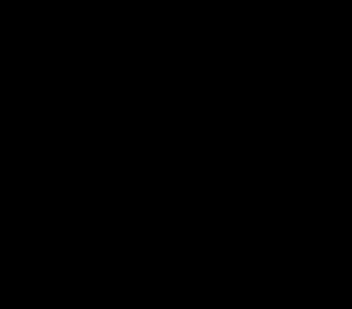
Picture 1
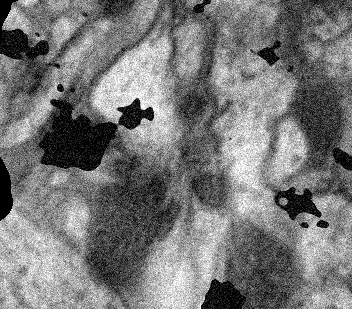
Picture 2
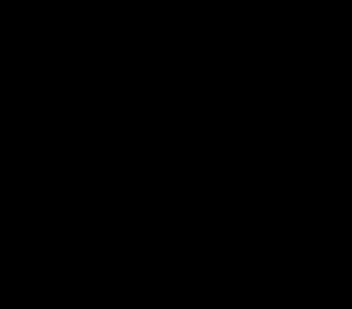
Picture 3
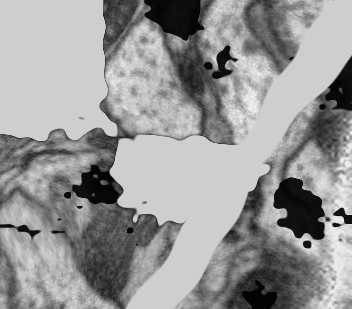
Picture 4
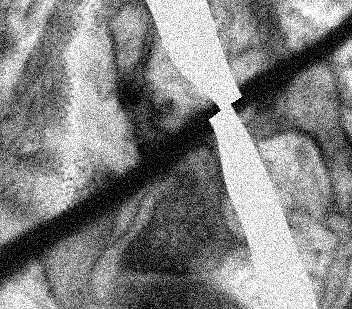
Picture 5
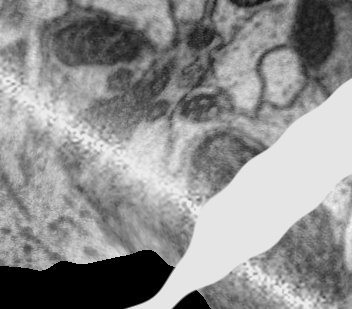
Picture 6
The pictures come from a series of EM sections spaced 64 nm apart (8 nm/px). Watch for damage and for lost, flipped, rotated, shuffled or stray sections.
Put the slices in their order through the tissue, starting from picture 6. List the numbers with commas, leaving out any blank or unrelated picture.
6, 2, 5, 4

